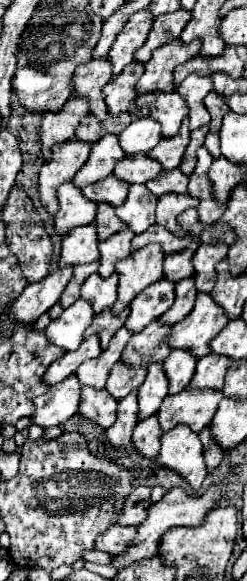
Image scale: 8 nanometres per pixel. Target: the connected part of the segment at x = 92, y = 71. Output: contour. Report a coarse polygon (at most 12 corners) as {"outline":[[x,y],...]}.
{"outline":[[105,57],[79,65],[73,97],[85,97],[89,111],[107,119],[103,85],[111,79]]}

